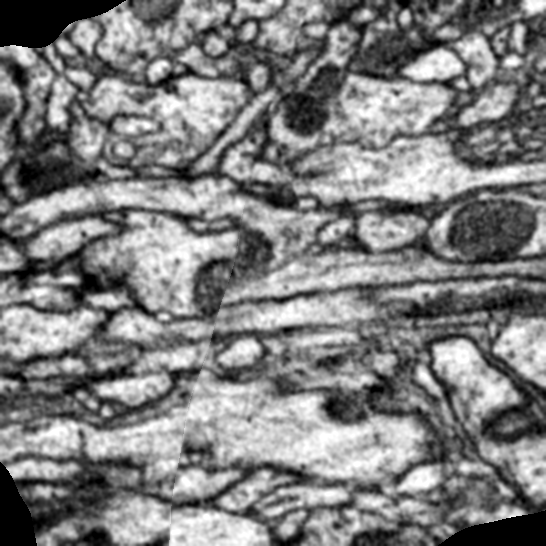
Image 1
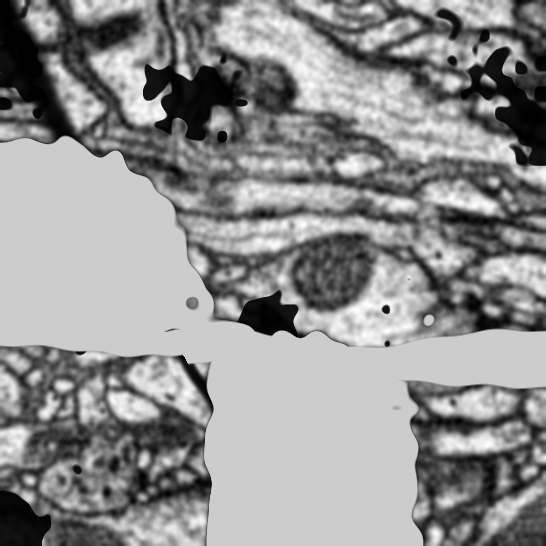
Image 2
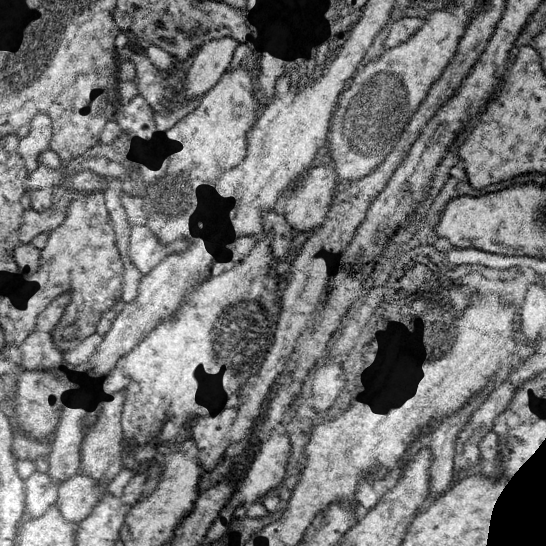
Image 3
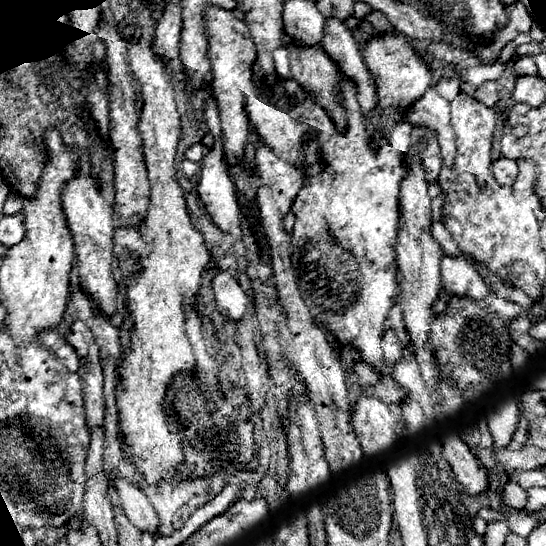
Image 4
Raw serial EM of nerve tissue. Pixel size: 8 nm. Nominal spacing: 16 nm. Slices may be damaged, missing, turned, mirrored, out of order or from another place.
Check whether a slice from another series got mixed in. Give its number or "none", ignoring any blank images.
none

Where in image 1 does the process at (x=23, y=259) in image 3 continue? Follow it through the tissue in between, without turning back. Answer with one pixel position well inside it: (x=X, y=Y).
(x=159, y=70)

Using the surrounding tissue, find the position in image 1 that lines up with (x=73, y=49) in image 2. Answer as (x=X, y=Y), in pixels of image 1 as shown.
(x=540, y=407)

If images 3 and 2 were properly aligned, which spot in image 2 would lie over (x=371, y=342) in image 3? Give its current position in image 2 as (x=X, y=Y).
(x=294, y=142)

